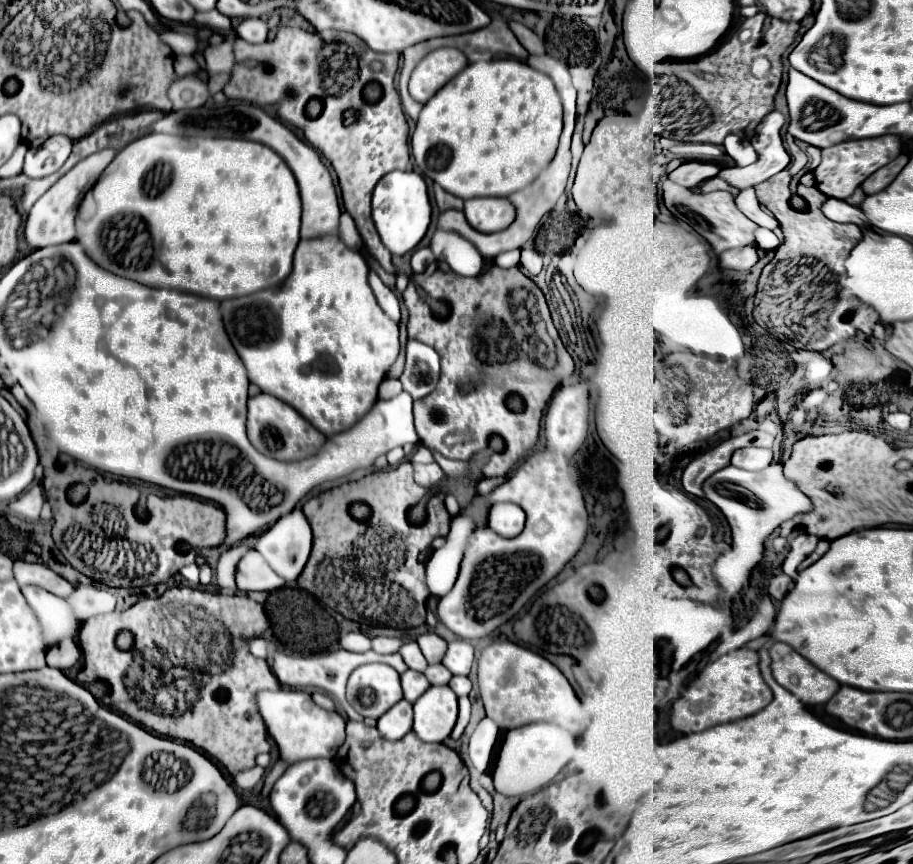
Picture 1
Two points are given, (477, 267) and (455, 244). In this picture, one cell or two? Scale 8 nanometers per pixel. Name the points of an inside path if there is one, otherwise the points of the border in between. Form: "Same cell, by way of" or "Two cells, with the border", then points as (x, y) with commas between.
Same cell, by way of (468, 257)

